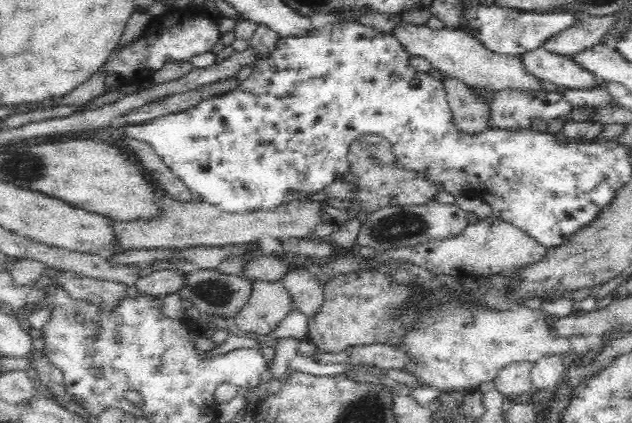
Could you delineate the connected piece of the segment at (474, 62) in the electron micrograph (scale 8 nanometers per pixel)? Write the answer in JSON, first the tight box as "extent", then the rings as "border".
{"extent":[389,23,542,91],"border":[[[398,23],[389,32],[404,51],[414,57],[423,57],[431,67],[443,74],[460,78],[466,86],[500,91],[506,87],[515,89],[542,89],[540,81],[530,75],[522,65],[521,56],[499,54],[484,46],[482,40],[460,28],[430,28],[428,25]]]}

